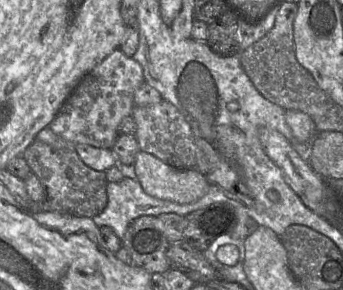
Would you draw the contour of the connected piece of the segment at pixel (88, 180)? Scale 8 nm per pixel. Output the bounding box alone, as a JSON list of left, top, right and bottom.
[22,140,108,218]

